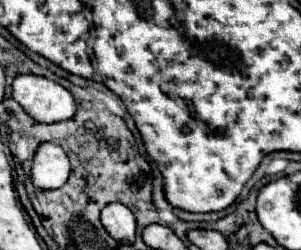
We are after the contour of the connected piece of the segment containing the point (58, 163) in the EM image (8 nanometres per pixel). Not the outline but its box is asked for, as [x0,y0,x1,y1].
[32,142,70,190]

